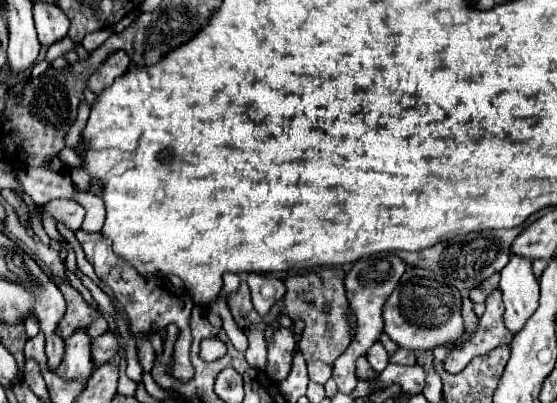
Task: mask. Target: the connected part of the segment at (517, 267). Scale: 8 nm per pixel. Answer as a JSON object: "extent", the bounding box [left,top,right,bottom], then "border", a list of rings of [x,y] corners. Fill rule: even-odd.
{"extent":[500,256,540,334],"border":[[[514,256],[500,274],[502,274],[500,290],[506,306],[504,326],[512,334],[518,334],[524,328],[526,320],[538,308],[538,298],[540,298],[538,280],[532,274],[532,264],[522,262],[522,258],[514,258]]]}

